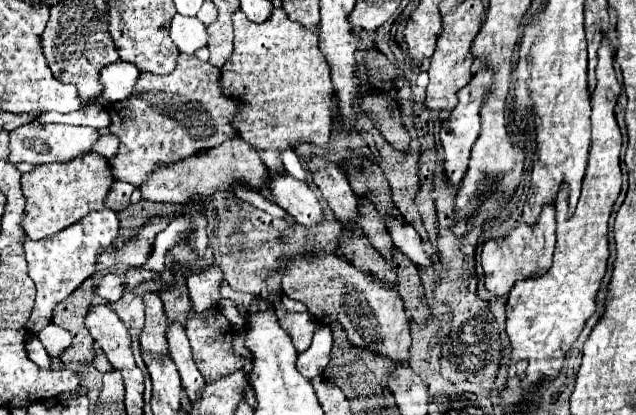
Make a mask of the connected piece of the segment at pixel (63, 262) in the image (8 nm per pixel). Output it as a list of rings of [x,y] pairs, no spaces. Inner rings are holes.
[[[104,208],[56,232],[52,238],[32,240],[24,236],[20,240],[24,246],[26,262],[28,262],[28,274],[36,284],[36,304],[34,304],[32,316],[26,322],[28,332],[38,334],[42,328],[46,328],[52,322],[54,306],[62,302],[66,296],[70,296],[86,278],[90,278],[96,272],[96,260],[102,252],[114,250],[112,244],[114,244],[114,238],[118,236],[118,230],[120,230],[120,222],[116,218],[116,212]]]

